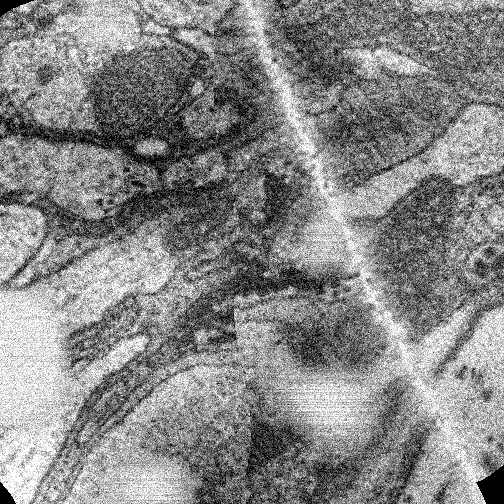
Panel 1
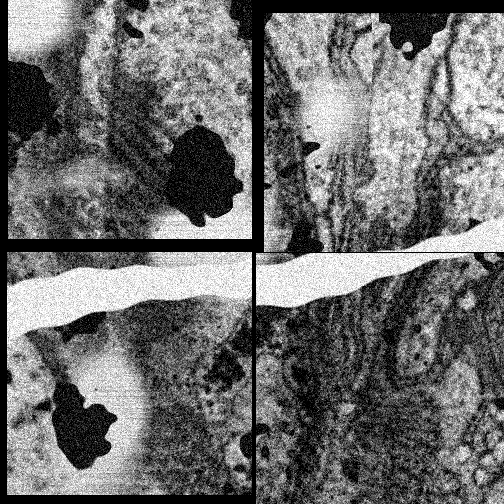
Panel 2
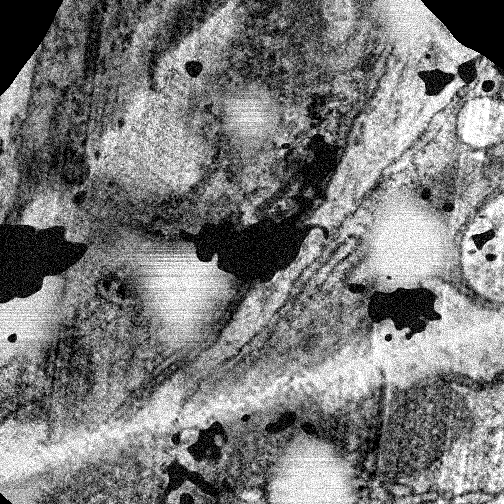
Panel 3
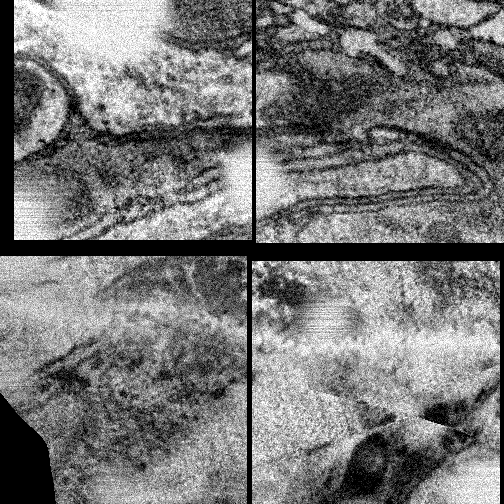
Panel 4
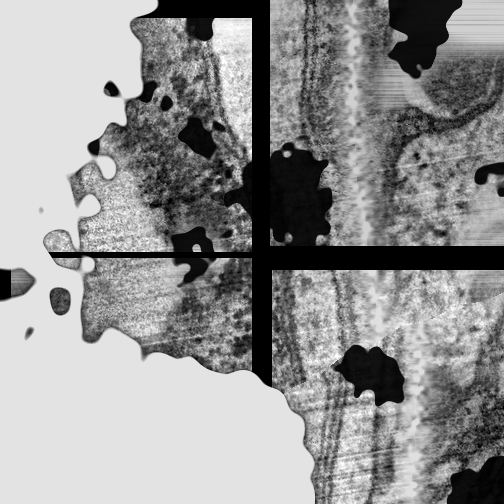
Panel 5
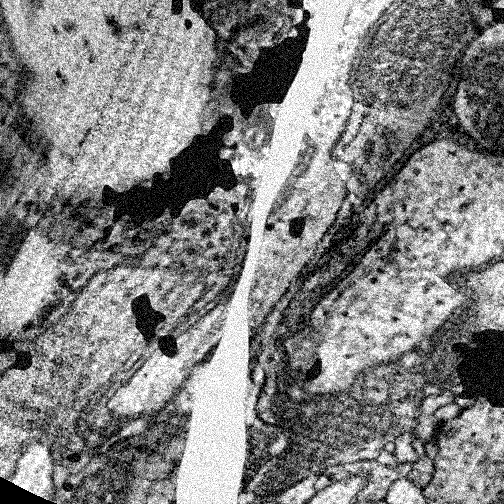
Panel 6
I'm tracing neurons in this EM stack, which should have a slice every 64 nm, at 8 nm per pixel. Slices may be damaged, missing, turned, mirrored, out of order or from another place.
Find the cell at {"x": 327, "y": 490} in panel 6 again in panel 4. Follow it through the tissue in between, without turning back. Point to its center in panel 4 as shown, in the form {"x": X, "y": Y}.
{"x": 441, "y": 7}

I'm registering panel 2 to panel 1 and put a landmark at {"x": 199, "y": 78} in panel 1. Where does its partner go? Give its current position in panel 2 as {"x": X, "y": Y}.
{"x": 500, "y": 376}

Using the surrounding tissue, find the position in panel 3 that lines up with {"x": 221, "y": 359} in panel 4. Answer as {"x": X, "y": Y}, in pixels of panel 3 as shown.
{"x": 239, "y": 156}

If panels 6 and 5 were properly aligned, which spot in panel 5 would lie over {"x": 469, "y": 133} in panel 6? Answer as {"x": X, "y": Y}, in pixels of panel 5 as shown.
{"x": 426, "y": 118}

